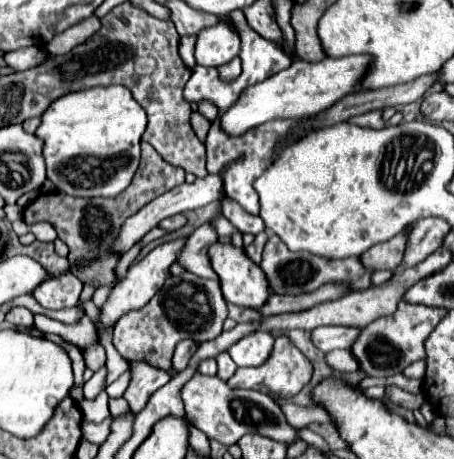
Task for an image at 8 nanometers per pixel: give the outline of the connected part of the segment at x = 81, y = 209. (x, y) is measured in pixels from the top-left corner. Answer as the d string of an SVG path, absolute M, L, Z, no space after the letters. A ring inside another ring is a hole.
M142 143L140 167L138 167L130 187L126 187L120 195L82 199L82 197L72 197L72 195L64 195L64 193L46 193L46 195L40 195L40 197L44 197L44 201L24 209L24 221L26 223L36 223L40 219L50 221L56 227L58 237L70 247L68 261L72 263L72 267L76 267L74 275L84 285L92 283L96 289L100 289L106 285L114 285L118 281L116 265L120 261L120 255L112 251L112 245L118 239L120 227L128 219L128 215L134 215L144 205L148 205L152 199L156 199L158 195L162 195L164 191L170 191L172 187L176 187L180 183L184 183L184 171L180 167L166 163L150 143ZM80 261L84 261L82 267L78 267Z

